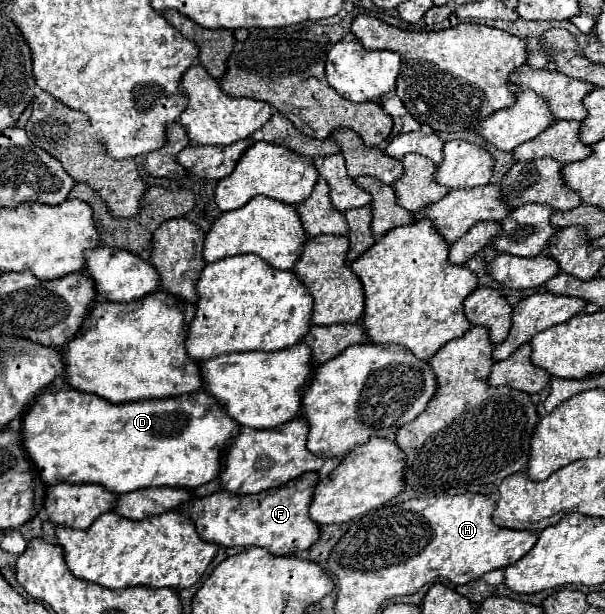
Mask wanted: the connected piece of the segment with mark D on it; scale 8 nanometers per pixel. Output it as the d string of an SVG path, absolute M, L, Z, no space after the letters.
M59 390L59 392L45 392L41 394L33 406L29 408L27 416L23 418L23 436L25 436L25 448L31 456L31 460L35 462L35 468L41 476L41 480L51 486L51 484L59 484L59 482L71 482L71 484L101 484L107 490L115 492L115 494L127 494L139 488L157 488L157 486L179 486L179 488L197 488L201 484L207 484L211 480L215 480L219 476L221 470L221 456L223 450L227 448L227 442L231 442L237 434L239 434L239 426L233 422L233 418L221 408L221 404L213 398L211 402L211 394L209 392L193 392L193 394L185 394L185 396L177 396L177 398L167 398L167 400L139 400L139 402L127 402L127 404L111 404L109 400L103 400L99 396L87 394L87 392L79 392L79 390Z

